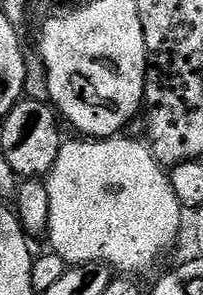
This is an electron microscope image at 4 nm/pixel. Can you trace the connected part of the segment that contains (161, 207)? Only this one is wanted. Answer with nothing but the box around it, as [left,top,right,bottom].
[46,137,182,277]

